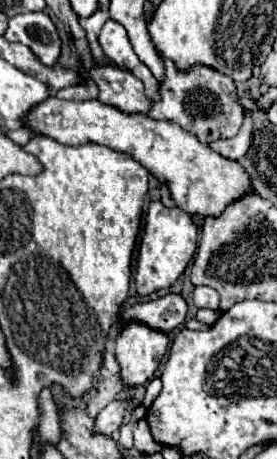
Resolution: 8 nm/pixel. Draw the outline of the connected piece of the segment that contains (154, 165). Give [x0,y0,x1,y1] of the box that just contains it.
[24,96,254,218]

